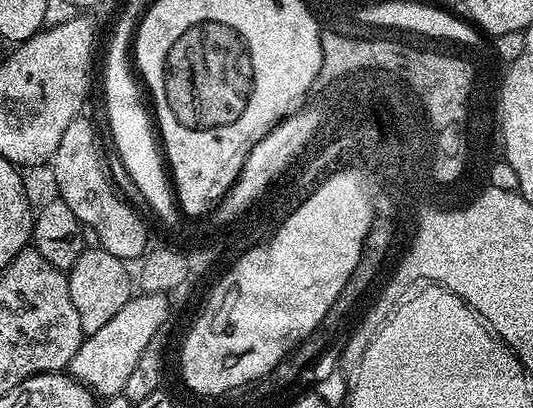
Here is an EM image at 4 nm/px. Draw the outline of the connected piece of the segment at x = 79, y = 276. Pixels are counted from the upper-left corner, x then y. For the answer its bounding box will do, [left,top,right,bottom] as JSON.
[68,247,135,335]

